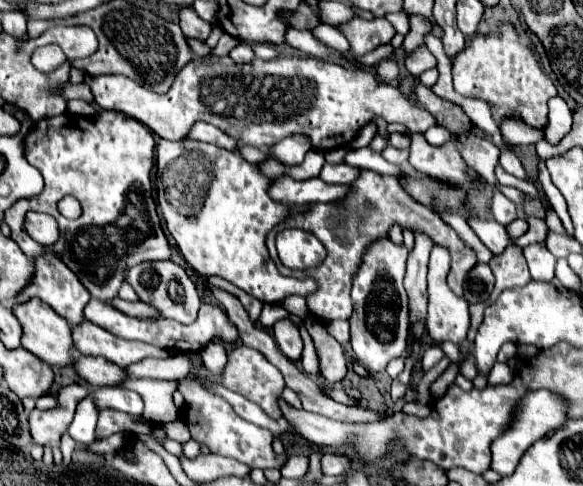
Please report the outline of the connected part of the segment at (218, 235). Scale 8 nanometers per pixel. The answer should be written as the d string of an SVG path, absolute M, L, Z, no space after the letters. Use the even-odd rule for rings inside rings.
M161 139L159 145L157 145L157 173L155 173L157 203L159 203L161 215L163 215L163 219L165 219L167 231L169 231L171 237L175 239L175 243L177 243L181 255L185 257L185 261L187 261L199 275L203 275L203 277L207 277L207 275L223 277L223 279L231 281L233 285L237 285L239 289L243 289L245 293L257 297L257 299L263 301L263 303L279 303L279 301L281 301L283 297L287 297L287 295L303 295L303 297L307 297L309 293L313 293L313 291L317 289L317 285L315 285L315 281L311 281L311 279L283 277L283 275L277 271L277 267L275 267L275 263L271 261L271 257L267 255L265 235L269 233L269 229L273 229L273 227L275 227L277 223L281 223L281 221L285 221L285 219L287 219L289 215L293 215L295 211L305 211L305 209L307 209L307 205L303 205L303 207L287 207L287 205L281 205L281 203L275 203L273 199L269 199L269 195L267 195L269 183L271 183L271 179L263 177L263 175L259 173L257 165L247 163L245 159L241 159L241 157L239 157L237 153L233 153L233 151L225 151L225 149L219 149L219 147L215 147L215 145L209 145L209 143L197 143L197 141L189 141L189 143L187 143L187 141L165 141L165 139Z

